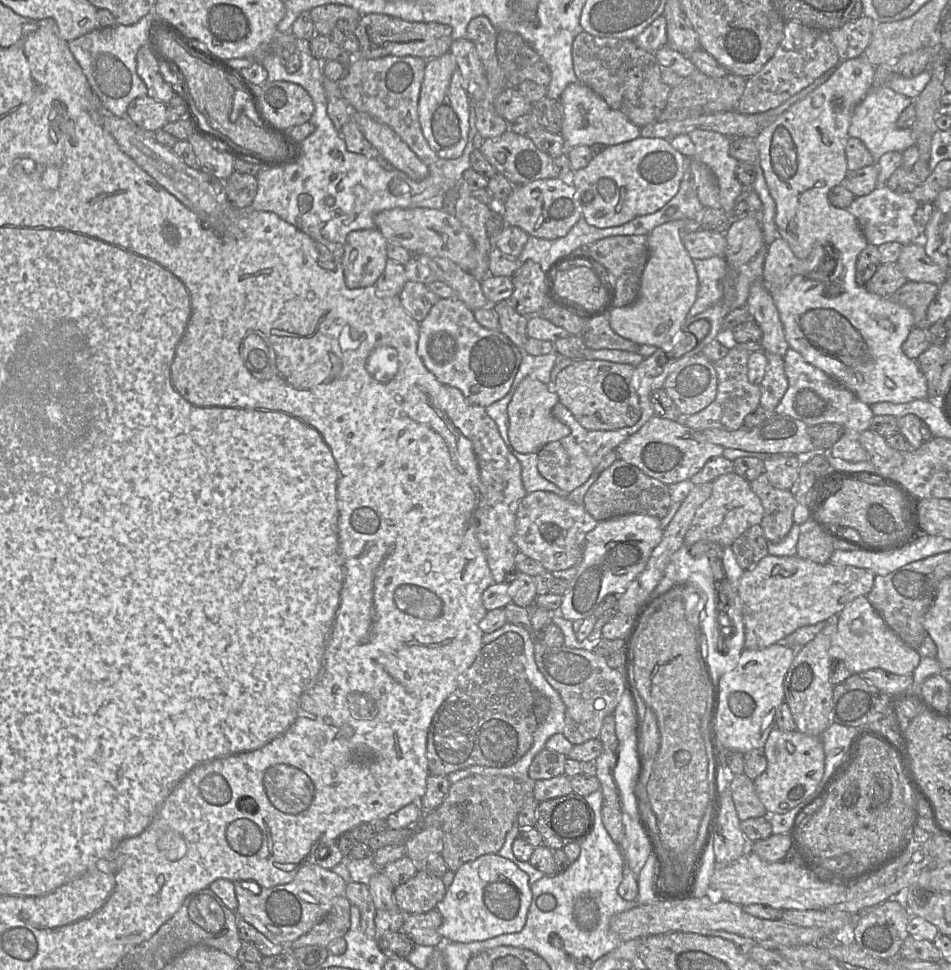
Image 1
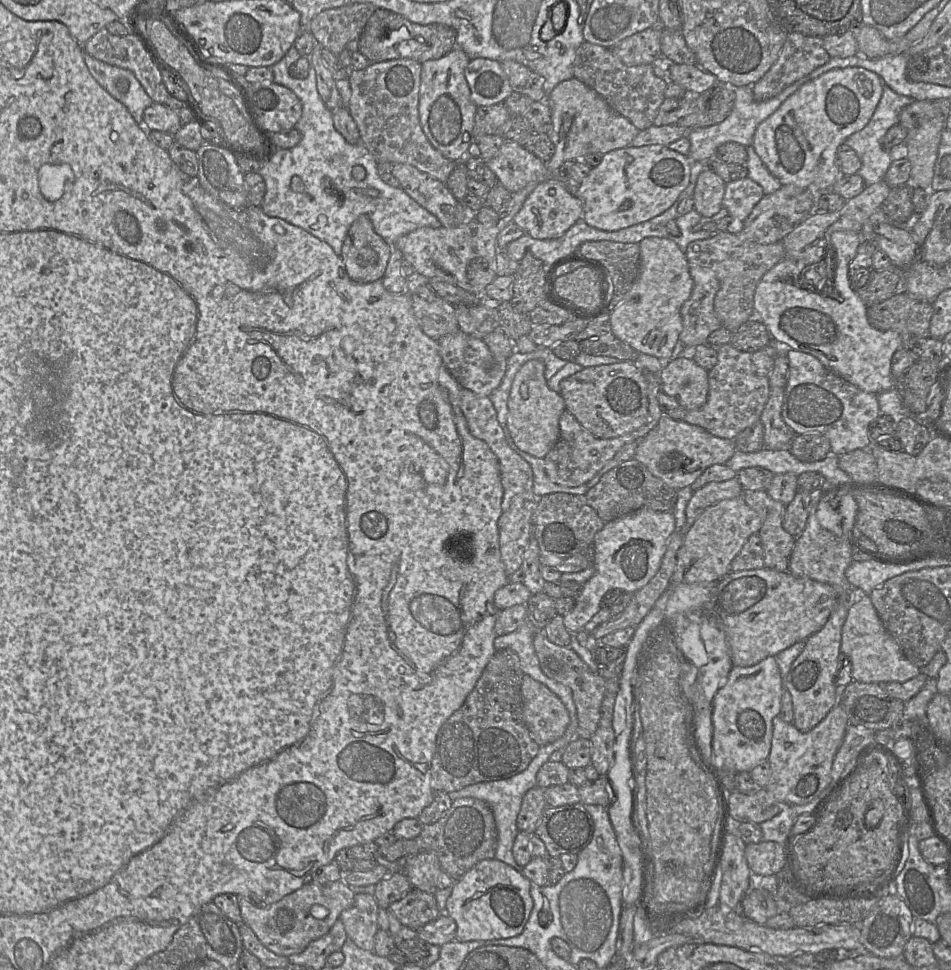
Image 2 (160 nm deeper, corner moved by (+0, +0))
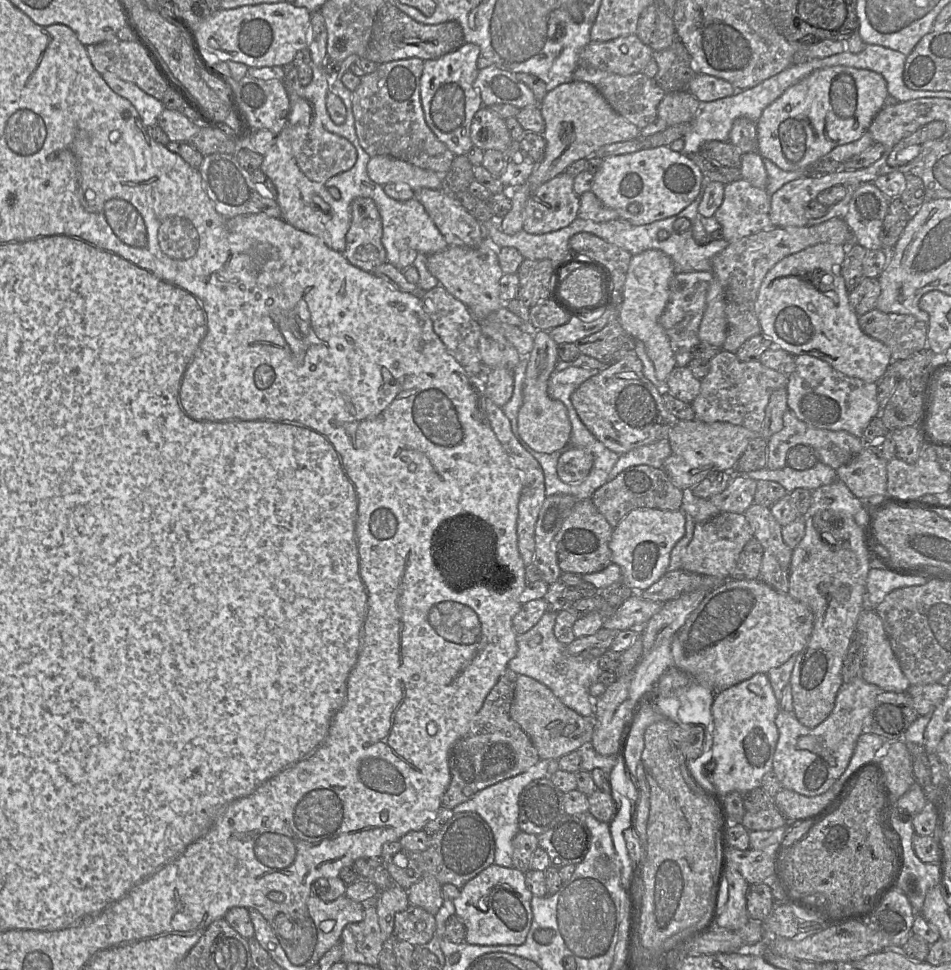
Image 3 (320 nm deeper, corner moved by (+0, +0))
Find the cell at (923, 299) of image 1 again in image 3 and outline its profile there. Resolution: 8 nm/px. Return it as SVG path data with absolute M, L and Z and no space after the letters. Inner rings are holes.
M873 309L858 317L861 330L890 349L891 360L904 360L927 348L927 324L910 314Z

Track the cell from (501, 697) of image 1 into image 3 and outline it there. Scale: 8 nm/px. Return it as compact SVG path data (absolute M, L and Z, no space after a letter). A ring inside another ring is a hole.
M506 668L475 715L468 733L451 748L448 759L451 780L441 799L443 807L453 810L479 791L519 775L539 762L530 738L510 716L517 677L517 673Z

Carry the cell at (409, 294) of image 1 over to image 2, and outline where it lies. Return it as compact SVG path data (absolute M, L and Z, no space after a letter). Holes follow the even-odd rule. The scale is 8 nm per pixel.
M412 294L411 301L417 323L433 340L437 341L443 336L460 330L454 306L440 297L434 301L427 301Z

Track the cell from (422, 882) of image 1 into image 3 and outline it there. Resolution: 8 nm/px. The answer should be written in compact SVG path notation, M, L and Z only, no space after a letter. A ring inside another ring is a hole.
M409 905L394 918L393 938L413 946L431 945L436 930L435 916L421 907Z

